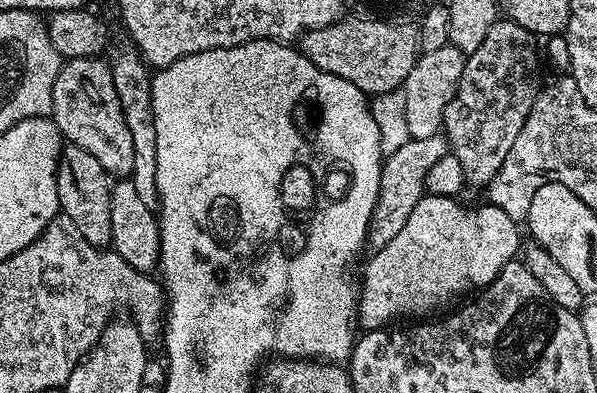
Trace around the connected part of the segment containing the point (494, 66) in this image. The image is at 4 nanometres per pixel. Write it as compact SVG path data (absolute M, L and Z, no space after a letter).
M500 19L489 29L477 51L466 56L461 82L445 109L443 133L450 152L464 167L470 186L485 187L496 177L536 101L541 88L541 55L534 41L534 34L527 28Z

